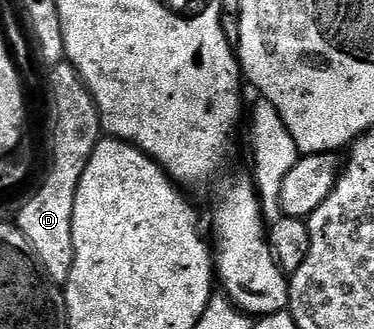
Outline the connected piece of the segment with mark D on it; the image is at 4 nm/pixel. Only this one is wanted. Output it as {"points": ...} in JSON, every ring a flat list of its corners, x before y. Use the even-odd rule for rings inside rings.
{"points":[[63,60,49,67,50,91,46,102,50,105,50,171,42,187,27,200,18,214,16,225,26,237,42,273,55,284,65,284,72,272,74,245,72,244,72,212,76,192,84,168,88,168,92,152,100,141,98,105,90,90,82,83,78,69]]}

